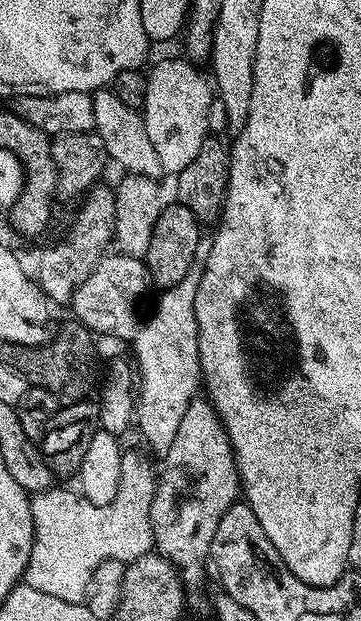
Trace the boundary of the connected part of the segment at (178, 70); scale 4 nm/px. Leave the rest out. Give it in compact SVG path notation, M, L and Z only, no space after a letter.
M178 57L163 62L158 69L148 70L147 94L141 108L147 136L155 147L156 155L159 155L164 172L169 175L183 171L183 167L195 159L205 138L210 136L213 97L215 101L214 86L199 73L200 68Z

